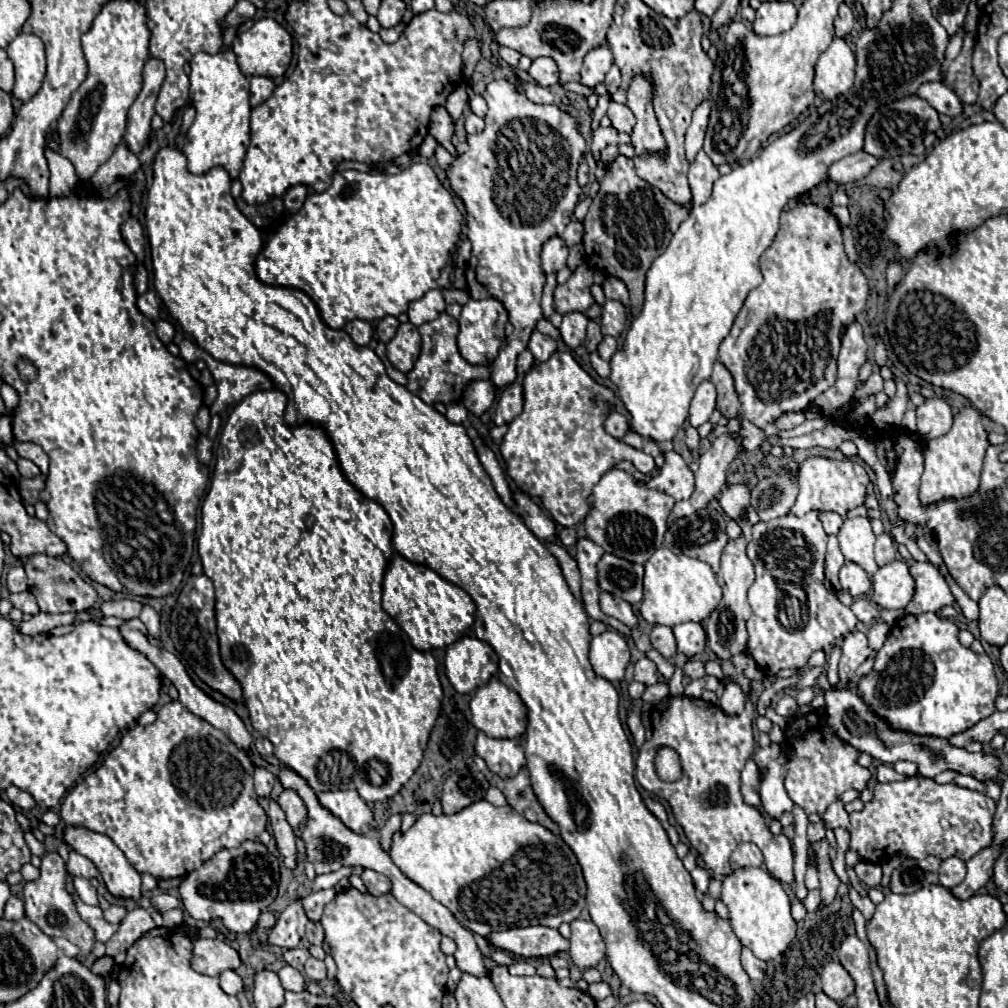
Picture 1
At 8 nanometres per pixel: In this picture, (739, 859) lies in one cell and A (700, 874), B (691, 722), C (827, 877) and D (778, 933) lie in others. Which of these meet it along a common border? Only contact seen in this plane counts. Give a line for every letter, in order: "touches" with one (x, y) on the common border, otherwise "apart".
A: apart
B: touches (746, 842)
C: apart
D: touches (748, 867)

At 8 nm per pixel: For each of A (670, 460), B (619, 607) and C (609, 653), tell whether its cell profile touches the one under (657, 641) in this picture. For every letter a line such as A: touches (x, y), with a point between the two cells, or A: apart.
A: apart
B: apart
C: apart

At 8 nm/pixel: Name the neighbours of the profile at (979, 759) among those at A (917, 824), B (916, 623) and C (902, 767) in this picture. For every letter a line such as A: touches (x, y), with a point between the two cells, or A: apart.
A: touches (925, 776)
B: touches (930, 736)
C: touches (917, 767)

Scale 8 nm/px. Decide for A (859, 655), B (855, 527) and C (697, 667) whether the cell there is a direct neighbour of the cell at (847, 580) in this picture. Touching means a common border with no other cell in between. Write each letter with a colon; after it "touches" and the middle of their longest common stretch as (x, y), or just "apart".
A: apart
B: touches (860, 566)
C: apart

